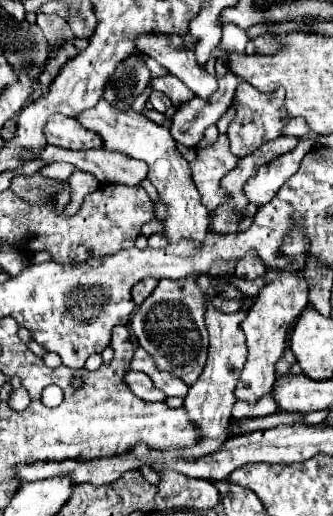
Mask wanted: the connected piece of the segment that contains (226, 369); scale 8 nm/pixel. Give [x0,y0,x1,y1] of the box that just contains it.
[184,297,248,459]

